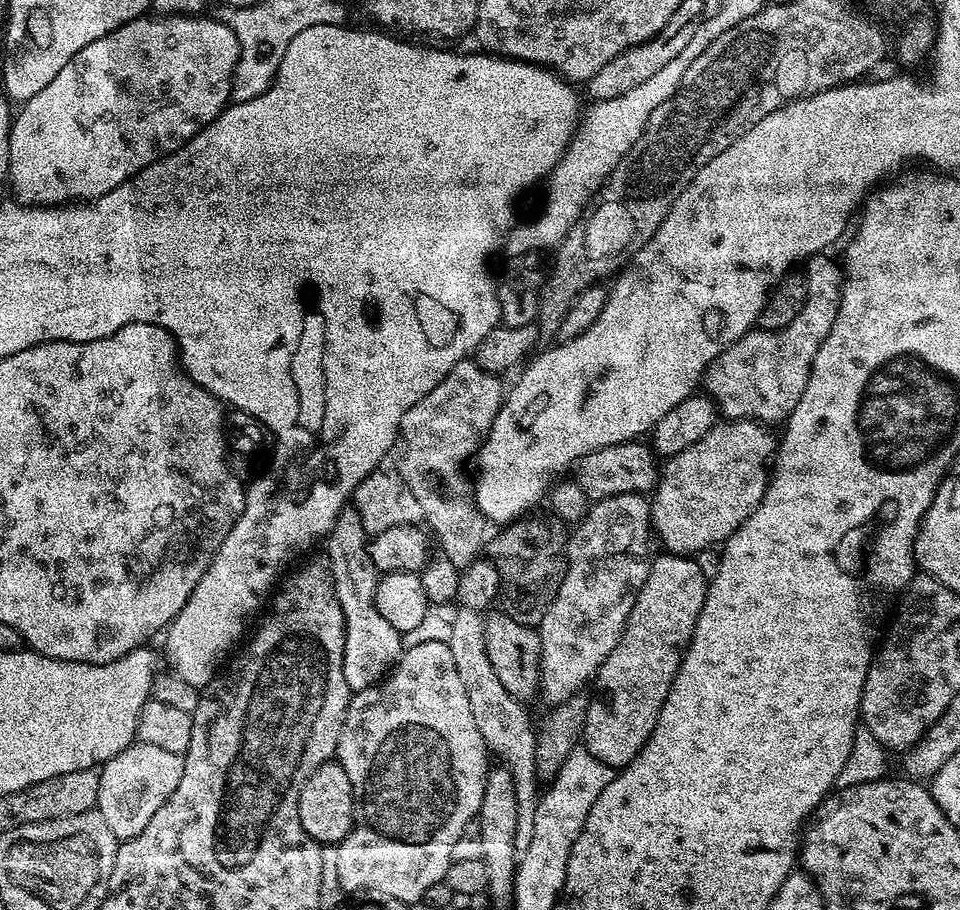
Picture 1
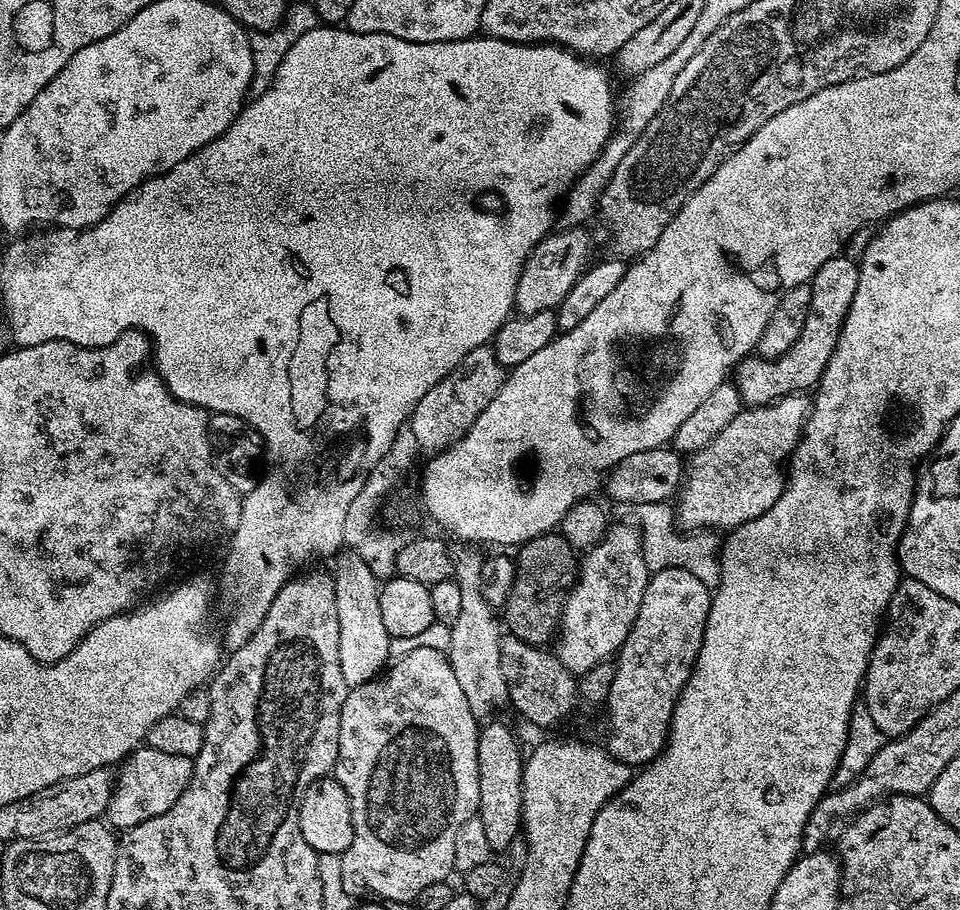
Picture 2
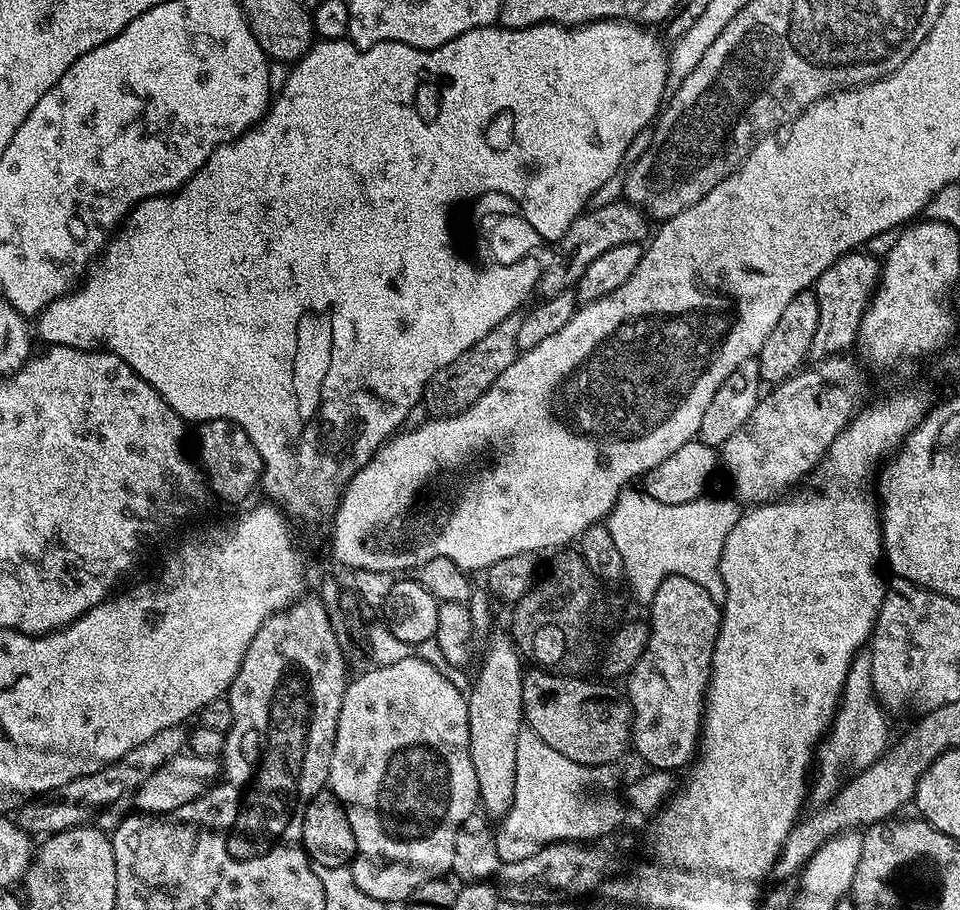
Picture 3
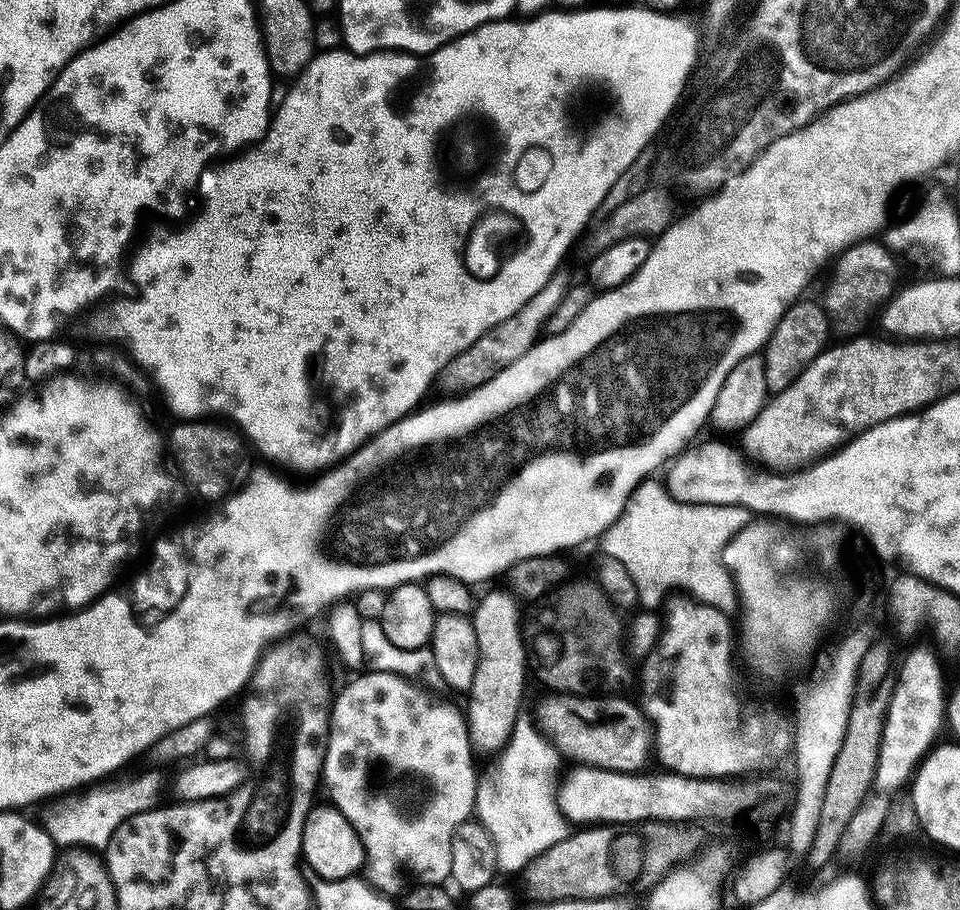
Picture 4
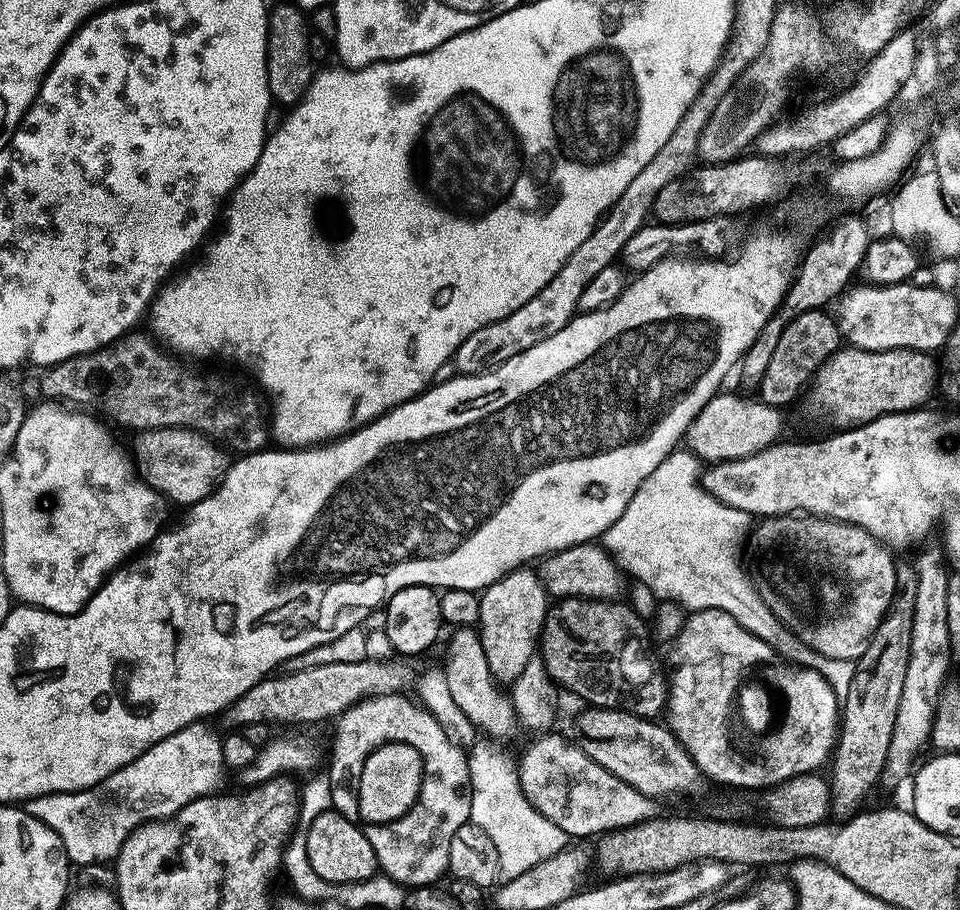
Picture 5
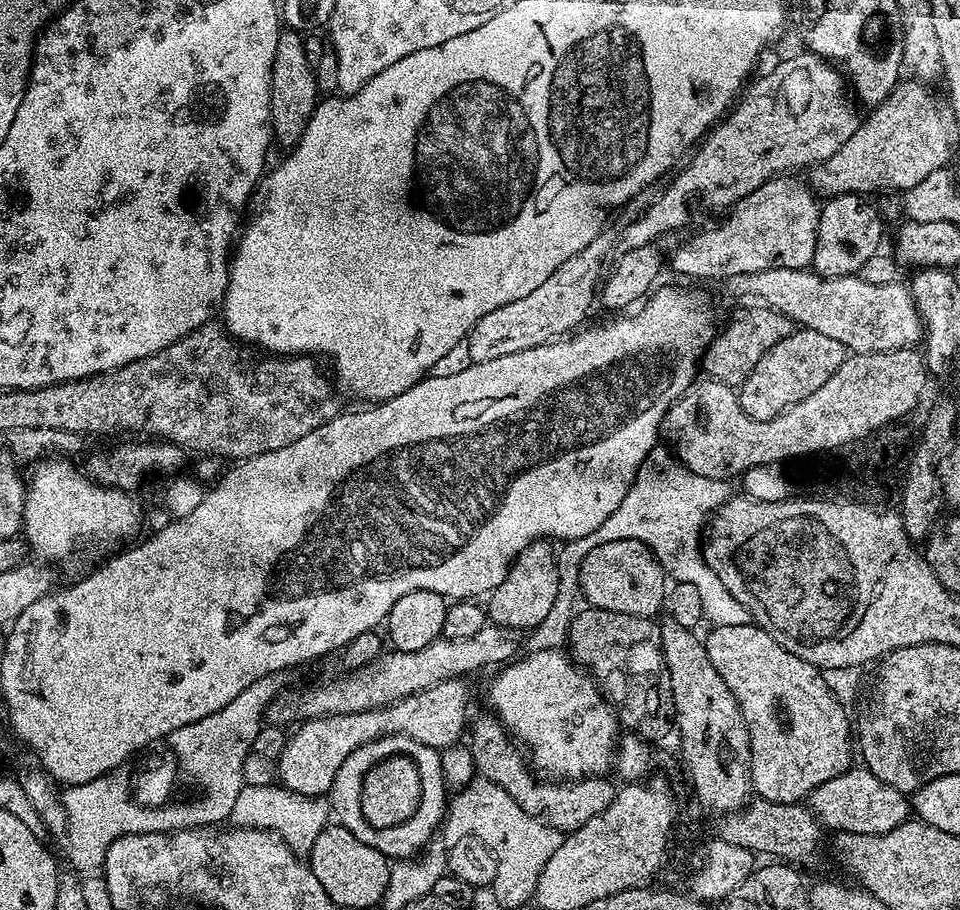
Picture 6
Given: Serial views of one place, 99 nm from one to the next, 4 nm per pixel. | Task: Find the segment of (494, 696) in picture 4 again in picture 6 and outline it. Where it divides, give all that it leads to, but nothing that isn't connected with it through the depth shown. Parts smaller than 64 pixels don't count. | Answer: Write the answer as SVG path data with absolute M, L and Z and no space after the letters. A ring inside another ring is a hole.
M541 538L526 545L516 556L506 578L487 597L486 616L491 623L517 630L531 630L540 625L546 614L550 614L550 606L554 606L560 585L554 548L551 546L547 539Z

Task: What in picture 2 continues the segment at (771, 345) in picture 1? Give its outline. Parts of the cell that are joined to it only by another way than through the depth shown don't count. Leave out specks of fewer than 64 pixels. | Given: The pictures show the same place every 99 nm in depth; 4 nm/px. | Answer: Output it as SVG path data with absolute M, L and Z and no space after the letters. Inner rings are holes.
M844 254L831 256L816 273L812 275L810 287L812 297L810 298L810 310L806 314L806 322L802 326L802 334L798 334L798 342L786 350L778 358L768 360L759 354L749 354L744 357L734 368L734 383L740 391L741 401L749 408L760 408L763 404L772 404L775 400L782 399L783 396L793 394L804 394L815 389L820 383L820 375L826 368L826 362L830 362L830 354L836 349L837 342L840 341L840 331L844 325L844 319L850 308L850 302L854 300L854 290L858 288L857 261L848 259Z

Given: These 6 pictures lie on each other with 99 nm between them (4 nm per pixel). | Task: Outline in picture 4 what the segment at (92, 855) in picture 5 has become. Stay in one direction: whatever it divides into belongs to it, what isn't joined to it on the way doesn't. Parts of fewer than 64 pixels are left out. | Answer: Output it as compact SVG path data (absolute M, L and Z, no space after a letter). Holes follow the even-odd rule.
M132 776L129 780L116 779L120 778L97 783L87 790L53 799L43 805L44 813L38 816L38 820L55 844L63 847L65 844L65 849L68 850L103 850L107 848L110 838L114 838L114 830L118 830L122 822L153 807L155 800L152 799L156 796L154 777Z

